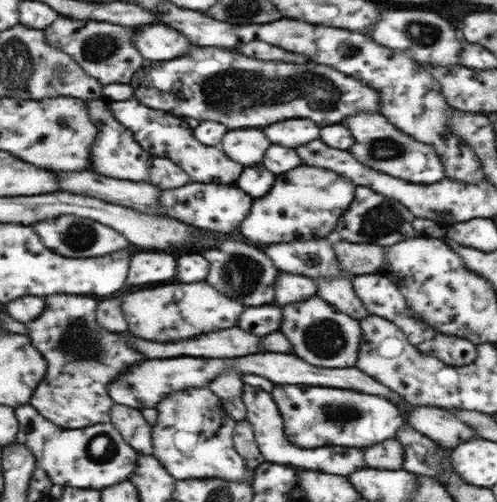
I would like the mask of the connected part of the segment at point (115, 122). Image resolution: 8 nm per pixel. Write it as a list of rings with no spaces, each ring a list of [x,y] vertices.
[[[104,97],[101,100],[89,101],[88,104],[93,120],[101,126],[101,135],[95,143],[92,155],[95,165],[97,165],[97,172],[117,179],[151,183],[151,169],[153,169],[151,157],[153,154],[141,145],[132,129],[127,129],[127,126],[117,119],[111,107],[111,101]]]

